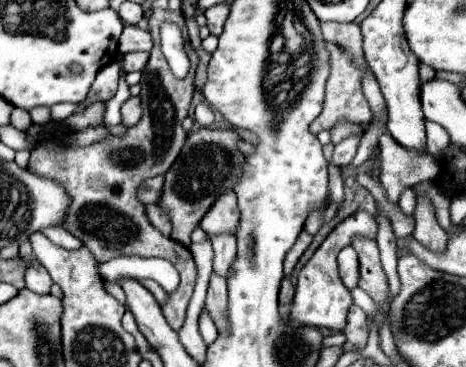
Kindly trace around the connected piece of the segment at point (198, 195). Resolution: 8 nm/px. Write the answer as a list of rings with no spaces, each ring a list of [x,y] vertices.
[[[199,128],[197,132],[191,132],[179,158],[165,174],[163,194],[157,200],[157,206],[165,210],[173,224],[171,238],[183,246],[189,248],[191,230],[199,224],[201,216],[209,210],[209,204],[221,192],[233,190],[233,184],[237,184],[237,176],[241,176],[241,164],[243,154],[237,150],[239,136],[233,130],[213,130],[213,128]]]

